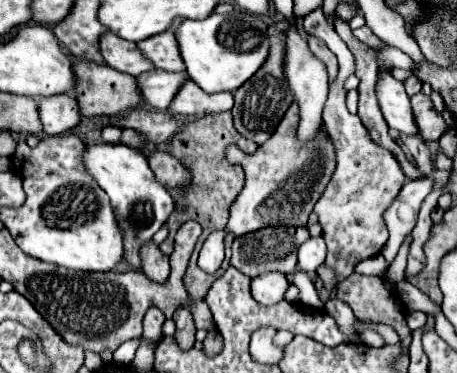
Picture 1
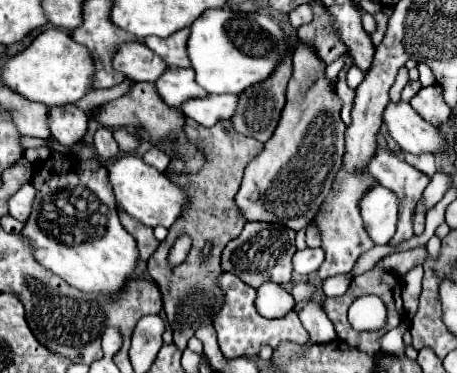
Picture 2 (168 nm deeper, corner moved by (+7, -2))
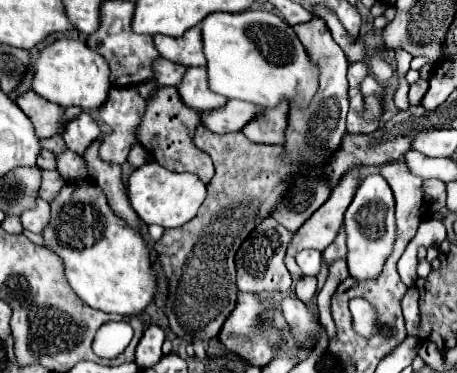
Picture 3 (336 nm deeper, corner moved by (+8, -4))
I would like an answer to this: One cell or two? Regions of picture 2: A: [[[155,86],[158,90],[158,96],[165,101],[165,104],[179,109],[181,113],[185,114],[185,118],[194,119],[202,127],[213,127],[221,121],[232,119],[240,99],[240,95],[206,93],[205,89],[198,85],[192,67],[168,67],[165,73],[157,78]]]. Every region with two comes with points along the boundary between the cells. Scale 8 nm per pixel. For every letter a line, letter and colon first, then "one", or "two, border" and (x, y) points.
A: two, border (209, 94), (204, 97), (189, 98), (175, 107)

